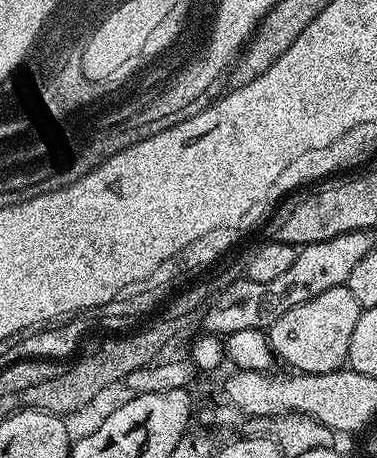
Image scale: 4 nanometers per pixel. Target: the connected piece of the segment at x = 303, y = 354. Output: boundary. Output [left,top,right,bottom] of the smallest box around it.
[269,285,361,375]

